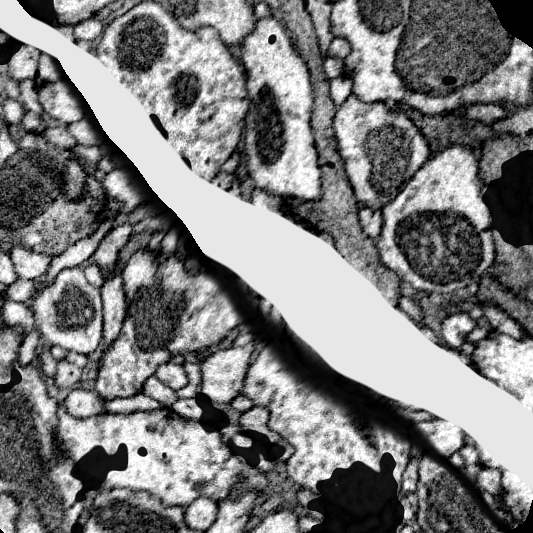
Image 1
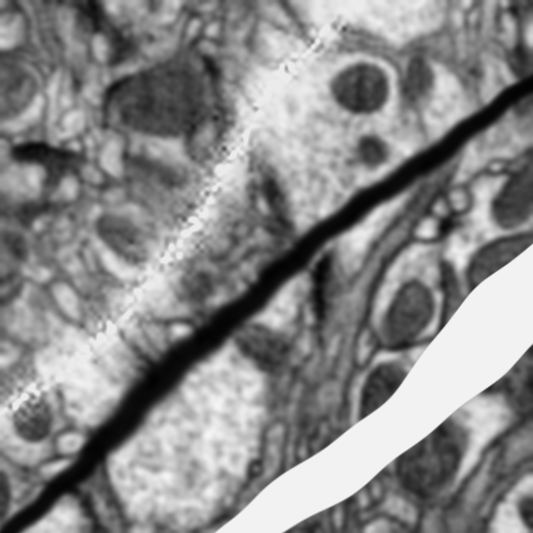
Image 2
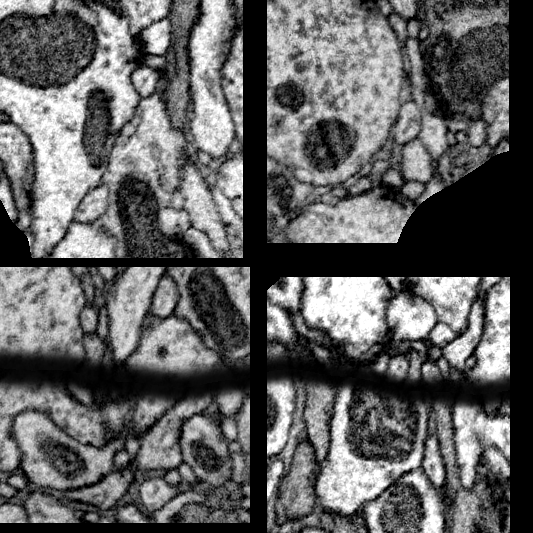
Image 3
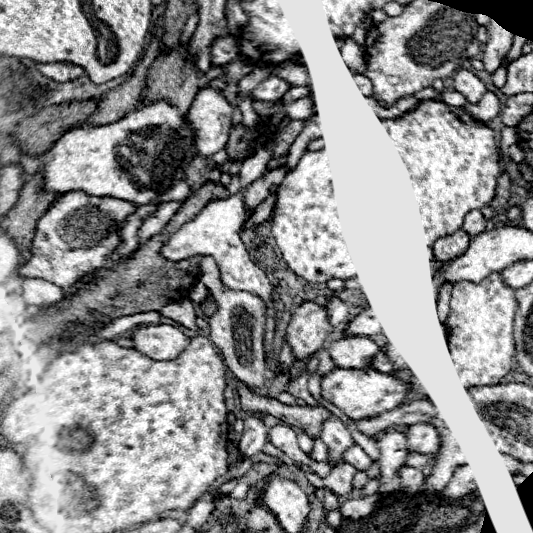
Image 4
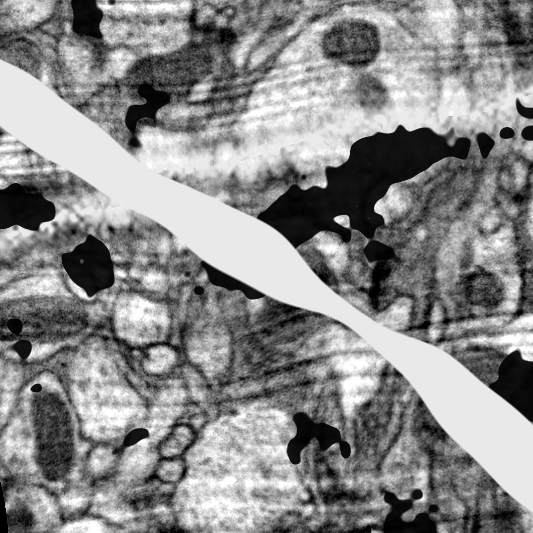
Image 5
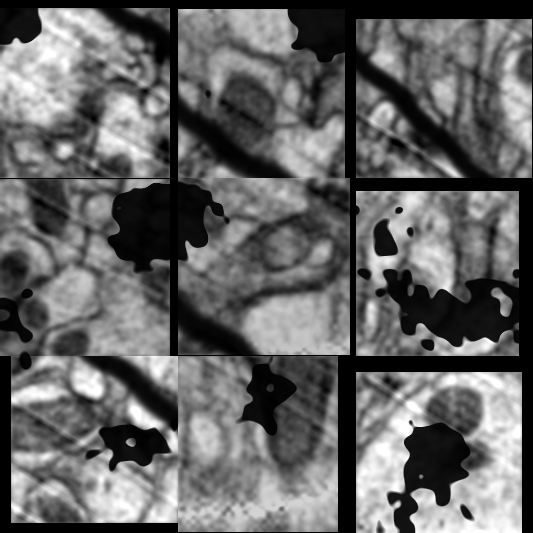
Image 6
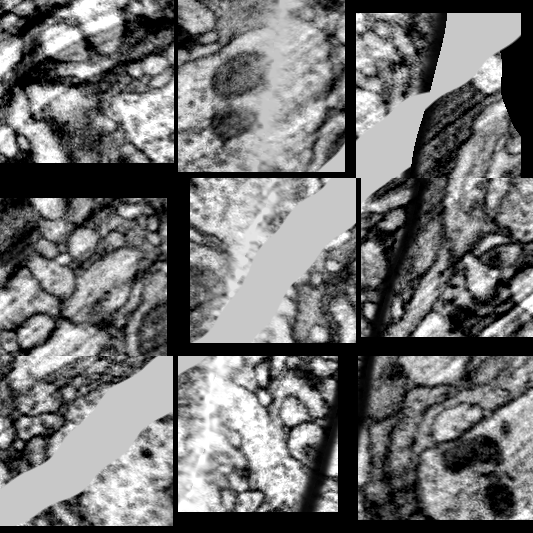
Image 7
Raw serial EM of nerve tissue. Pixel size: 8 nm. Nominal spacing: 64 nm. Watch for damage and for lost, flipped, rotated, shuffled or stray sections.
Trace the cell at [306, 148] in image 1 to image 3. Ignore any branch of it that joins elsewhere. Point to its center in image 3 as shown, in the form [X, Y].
[211, 129]

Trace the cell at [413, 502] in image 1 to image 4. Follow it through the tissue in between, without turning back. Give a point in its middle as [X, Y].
[471, 86]

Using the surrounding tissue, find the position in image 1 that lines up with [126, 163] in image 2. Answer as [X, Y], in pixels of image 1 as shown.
[37, 256]

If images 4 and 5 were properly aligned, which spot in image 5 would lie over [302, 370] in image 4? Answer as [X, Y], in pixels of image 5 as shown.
[193, 323]

